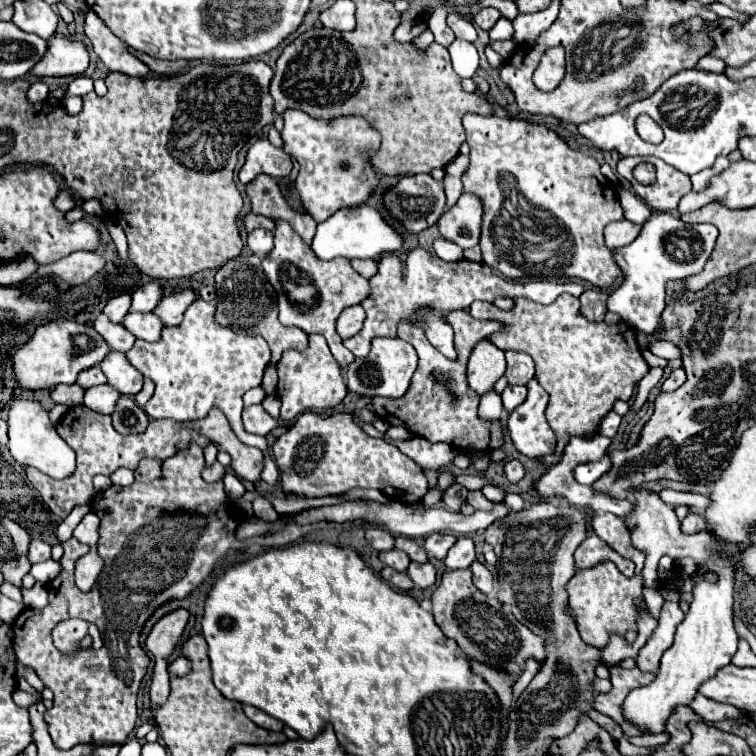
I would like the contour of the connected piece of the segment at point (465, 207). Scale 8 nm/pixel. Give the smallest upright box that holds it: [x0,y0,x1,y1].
[440,193,482,249]

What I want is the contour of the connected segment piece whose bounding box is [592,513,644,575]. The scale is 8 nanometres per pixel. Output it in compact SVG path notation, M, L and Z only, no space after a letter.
M594 513L592 515L592 531L606 541L618 555L628 557L636 565L636 575L640 575L644 567L644 557L640 555L638 549L632 547L630 543L630 531L626 529L624 519L612 515L612 513Z

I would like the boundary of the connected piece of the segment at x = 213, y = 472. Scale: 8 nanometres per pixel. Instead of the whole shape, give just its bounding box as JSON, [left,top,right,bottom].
[202,461,226,483]

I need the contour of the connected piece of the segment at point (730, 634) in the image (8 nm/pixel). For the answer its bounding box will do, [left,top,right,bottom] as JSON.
[624,551,738,735]

